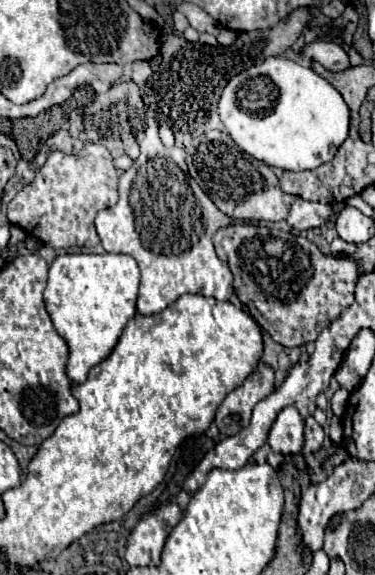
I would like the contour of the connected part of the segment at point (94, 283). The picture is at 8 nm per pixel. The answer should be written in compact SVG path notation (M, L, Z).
M59 255L51 263L49 281L45 287L45 307L53 319L55 329L69 345L69 361L67 361L67 375L73 383L87 381L89 369L101 363L117 345L125 325L129 319L135 317L135 301L139 291L139 267L131 255Z

